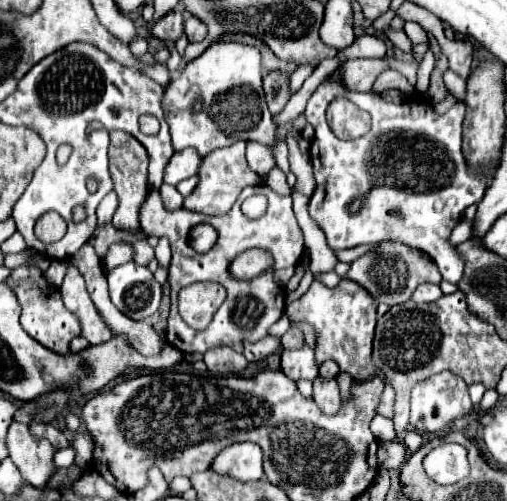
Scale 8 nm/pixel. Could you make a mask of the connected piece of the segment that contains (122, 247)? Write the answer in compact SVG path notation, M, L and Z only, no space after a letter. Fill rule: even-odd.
M125 242L111 244L109 250L107 250L107 254L105 254L105 260L101 260L101 270L107 274L115 266L125 264L129 260L133 260L133 246L131 244L125 244Z

